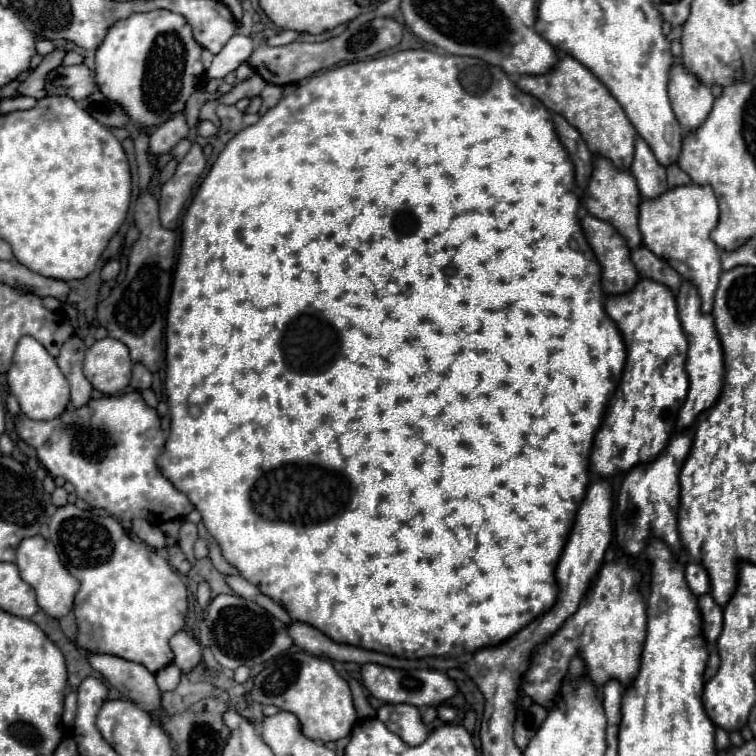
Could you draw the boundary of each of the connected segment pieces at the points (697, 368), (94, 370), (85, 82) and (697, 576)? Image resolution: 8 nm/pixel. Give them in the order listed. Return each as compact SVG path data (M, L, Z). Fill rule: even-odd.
M683 282L677 294L677 312L679 312L679 320L681 326L685 330L687 342L689 342L689 350L687 350L687 376L689 376L689 390L687 390L687 398L679 410L679 418L677 418L677 430L683 432L687 428L693 428L697 416L703 410L709 410L721 394L723 388L723 350L719 346L719 338L715 334L715 324L711 314L703 314L699 310L699 296L695 294L695 288L689 282Z
M113 338L97 340L85 354L83 372L101 394L119 394L129 386L133 362L127 346Z
M85 64L55 68L53 72L49 72L45 82L47 94L63 94L77 102L87 98L93 90L95 90L95 84Z
M687 562L685 564L685 580L687 580L693 596L703 596L703 594L709 592L707 572L697 562Z

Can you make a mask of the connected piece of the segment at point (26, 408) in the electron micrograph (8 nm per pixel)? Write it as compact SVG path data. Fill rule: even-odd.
M23 336L17 344L11 370L7 372L9 390L15 394L21 412L31 420L53 420L59 418L69 404L69 386L63 378L55 358L31 336Z

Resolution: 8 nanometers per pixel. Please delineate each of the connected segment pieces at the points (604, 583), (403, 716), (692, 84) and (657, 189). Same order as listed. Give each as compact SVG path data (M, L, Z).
M617 560L611 564L605 564L599 570L599 576L595 576L595 580L591 582L579 610L567 618L567 622L543 644L539 644L535 648L535 654L531 658L531 668L525 674L523 686L521 690L533 698L533 702L537 702L543 708L555 708L559 698L561 698L561 688L565 684L565 678L569 674L569 664L571 660L577 656L585 662L585 676L595 684L595 686L603 686L609 680L617 680L621 682L623 688L631 686L635 680L635 674L639 672L641 652L643 652L643 644L646 636L647 623L647 606L645 606L645 596L637 590L637 582L639 582L639 572L635 568L631 568L627 564L627 560Z
M383 704L377 712L377 718L395 734L401 736L401 740L407 744L407 746L419 746L421 744L421 736L427 736L429 734L429 728L421 722L421 714L415 706L407 706L407 704Z
M679 64L671 68L669 98L677 122L685 134L697 130L707 120L707 114L715 104L711 90L701 86L693 76L685 74Z
M641 138L635 142L635 160L631 164L631 174L635 176L639 192L645 200L655 200L667 190L665 168L657 162L651 148Z

